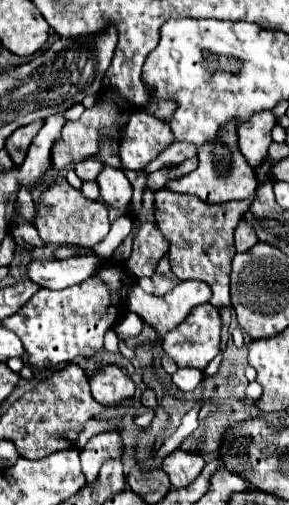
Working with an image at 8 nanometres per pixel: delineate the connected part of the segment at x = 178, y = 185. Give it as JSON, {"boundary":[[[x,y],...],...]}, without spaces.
{"boundary":[[[237,148],[237,156],[233,164],[233,176],[229,180],[221,180],[219,176],[213,176],[213,162],[209,160],[209,152],[199,152],[199,166],[195,172],[167,182],[169,190],[195,194],[201,200],[207,200],[209,204],[221,204],[229,200],[245,200],[249,198],[257,188],[255,172],[245,164],[245,158],[241,156]]]}

